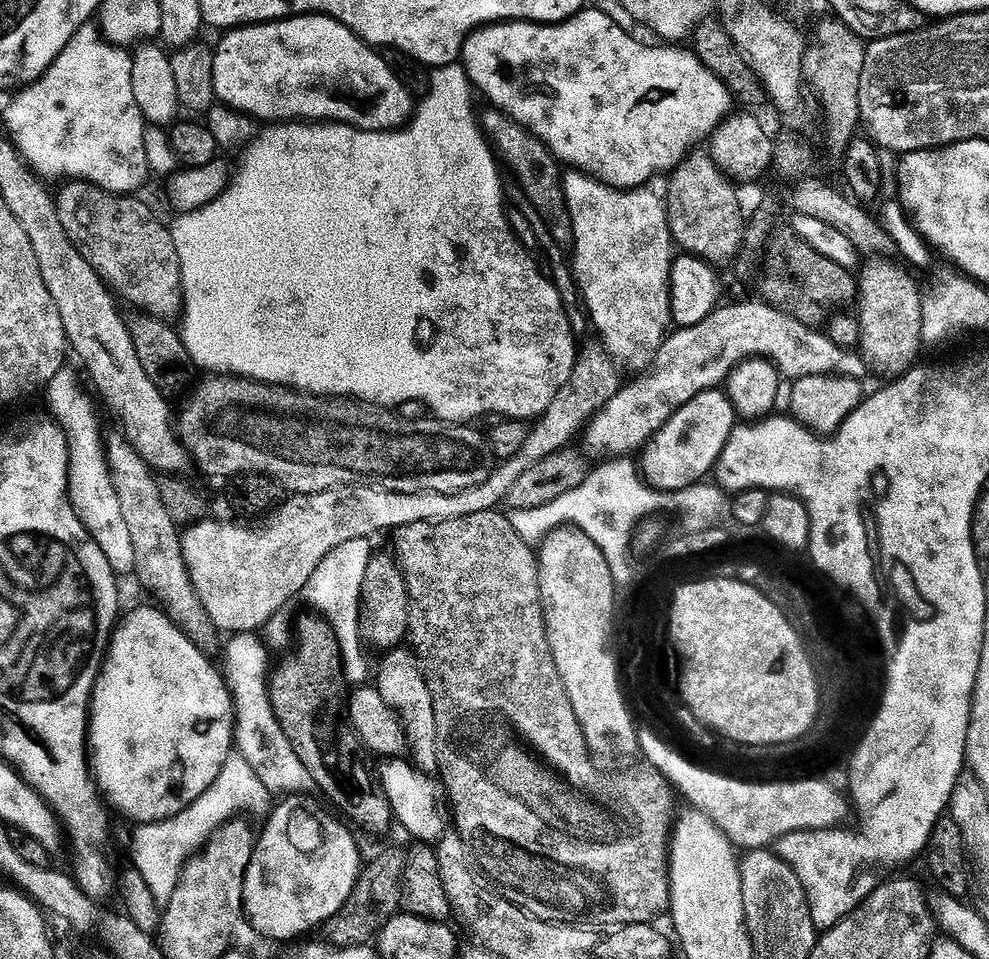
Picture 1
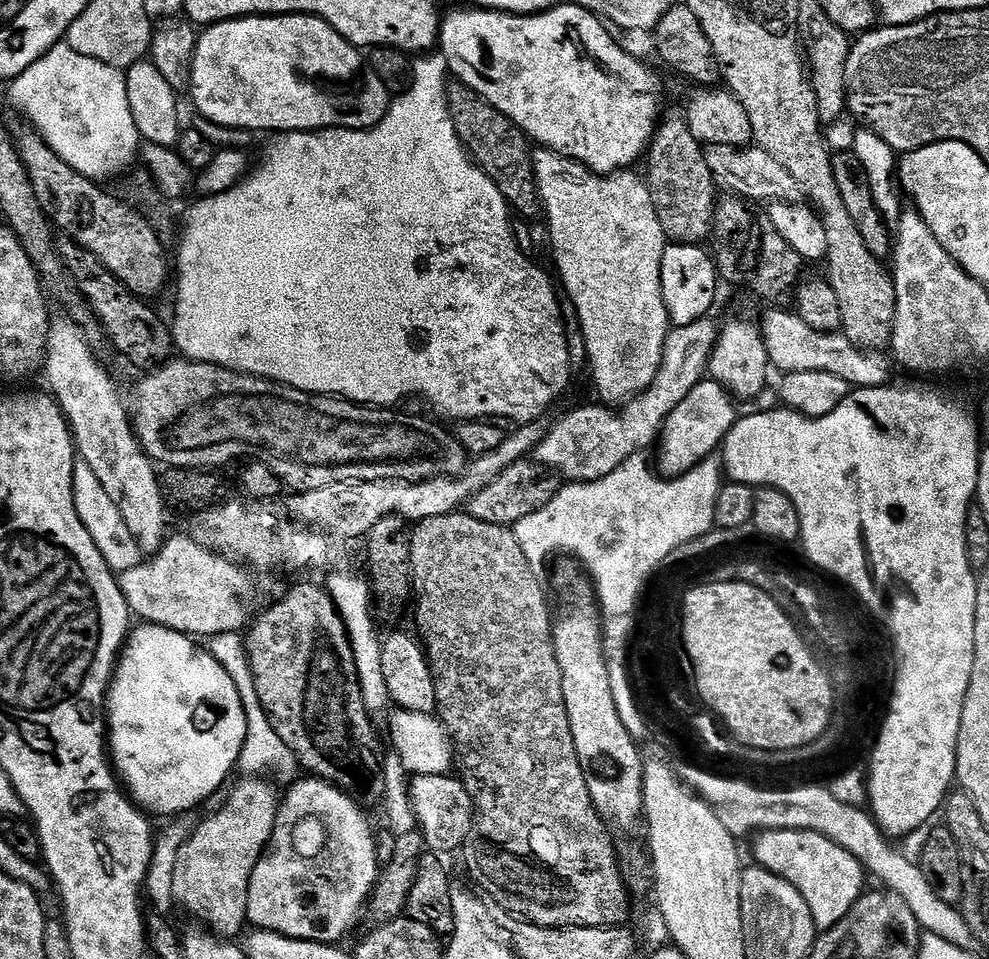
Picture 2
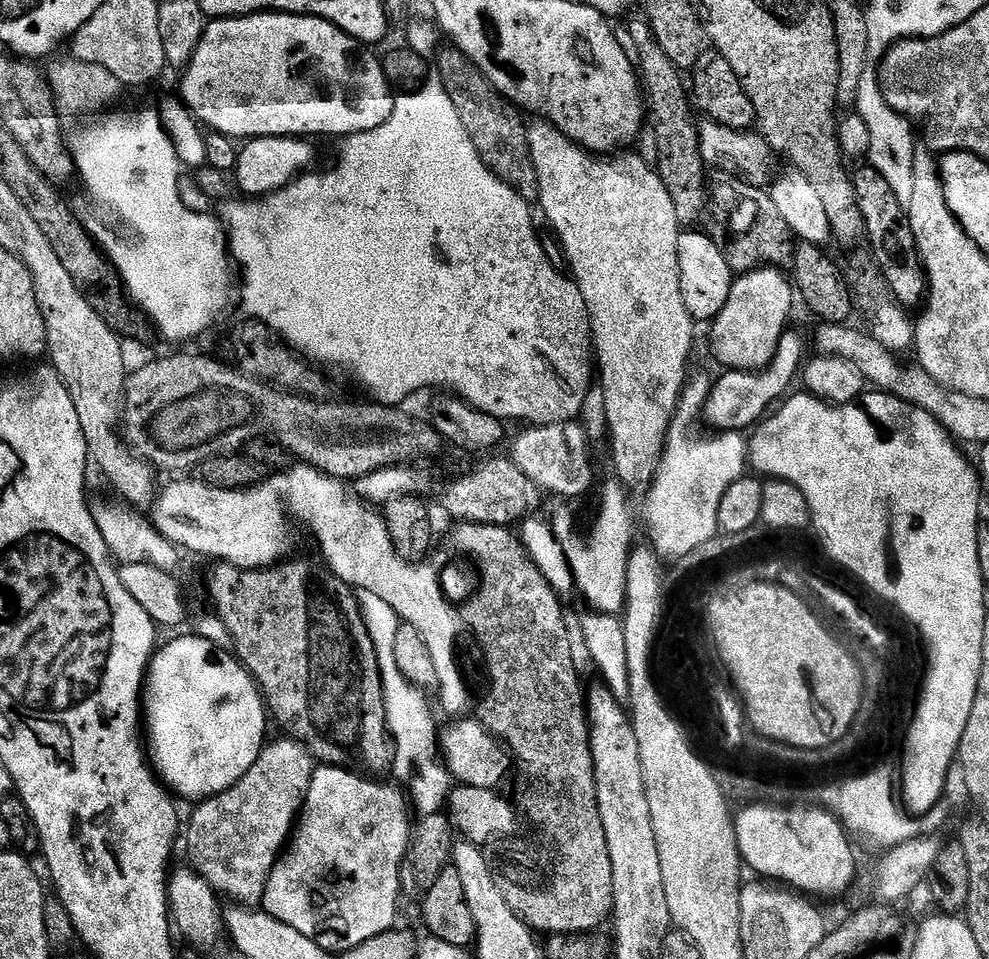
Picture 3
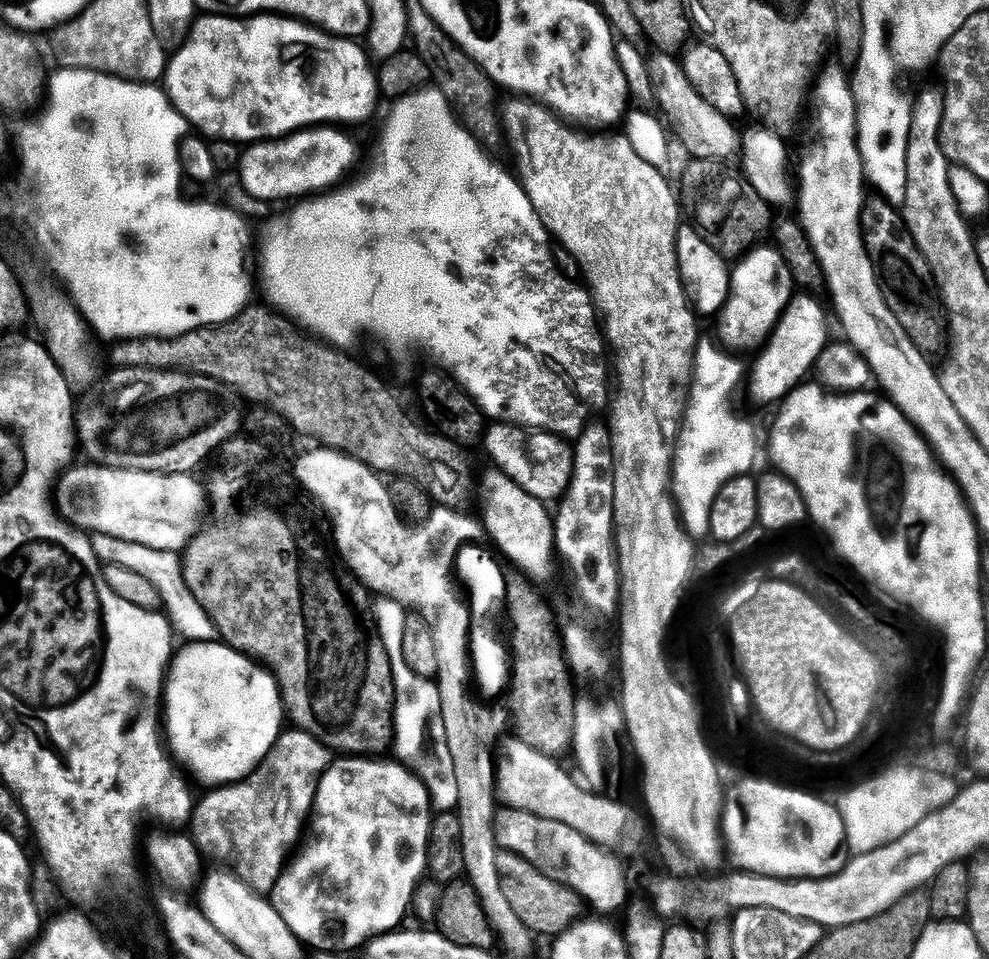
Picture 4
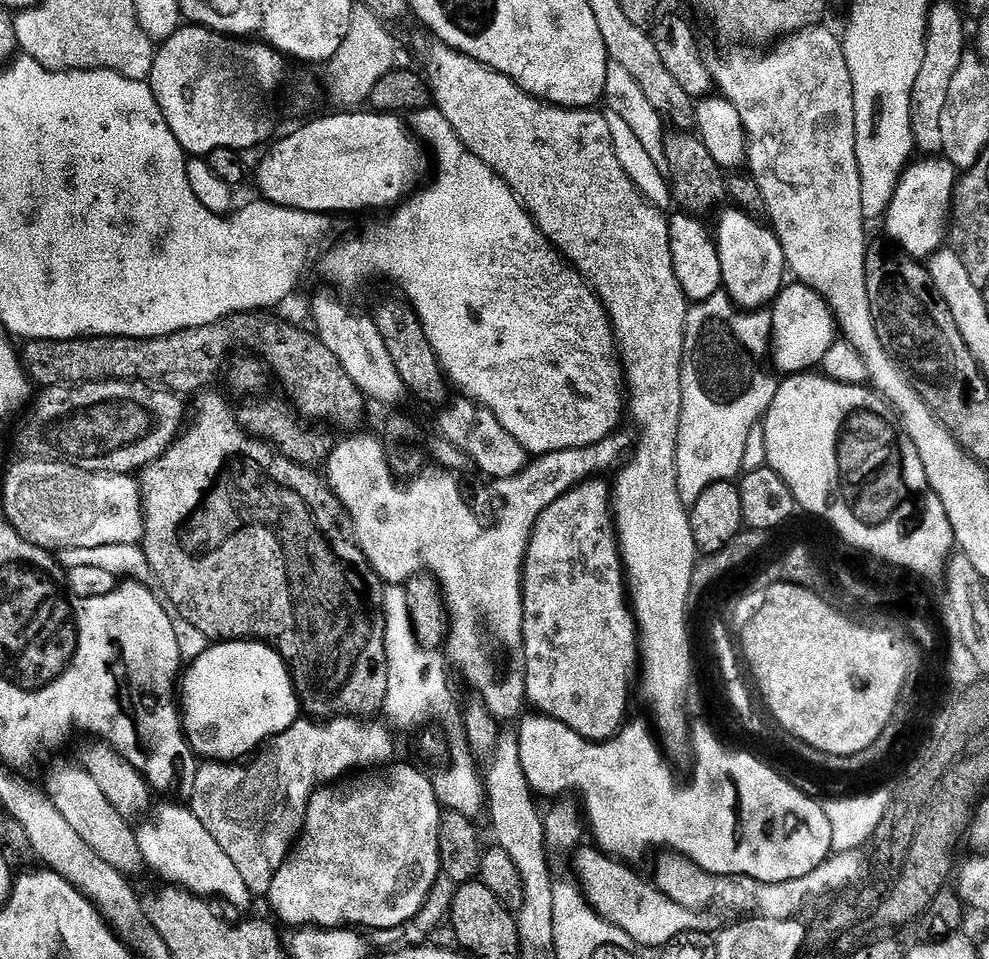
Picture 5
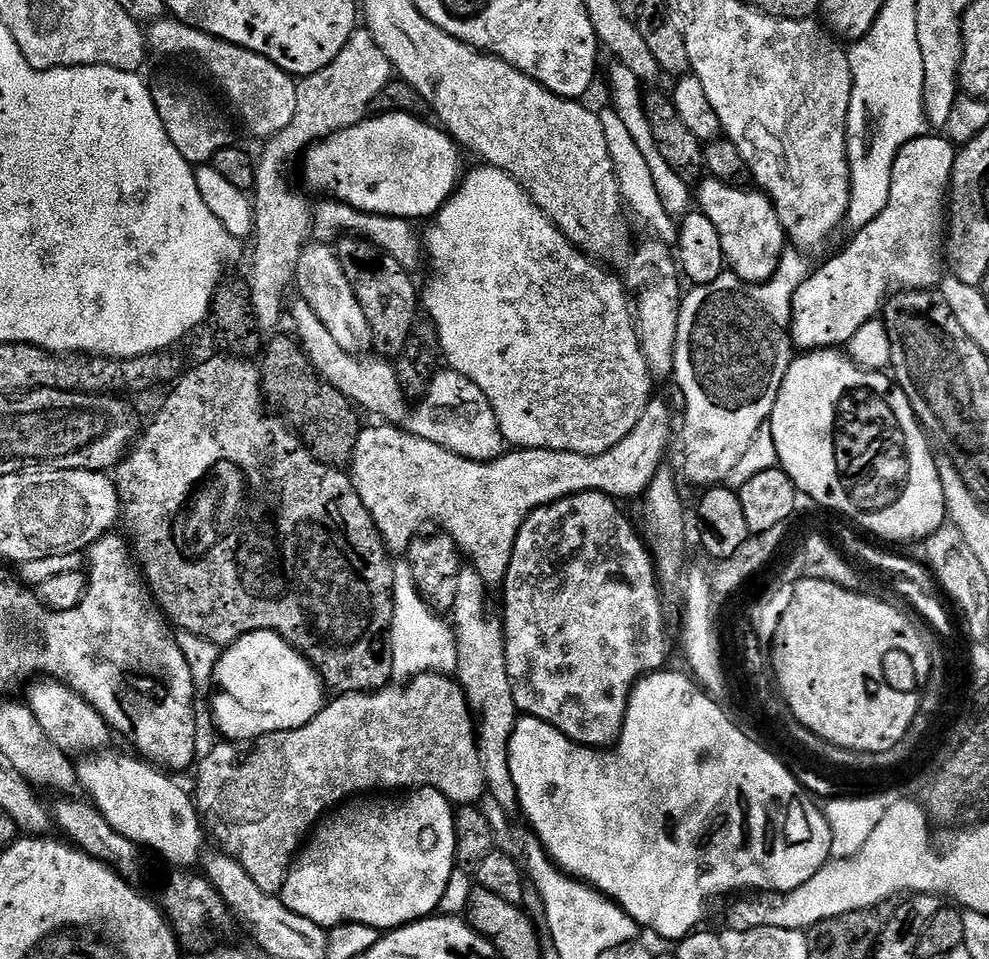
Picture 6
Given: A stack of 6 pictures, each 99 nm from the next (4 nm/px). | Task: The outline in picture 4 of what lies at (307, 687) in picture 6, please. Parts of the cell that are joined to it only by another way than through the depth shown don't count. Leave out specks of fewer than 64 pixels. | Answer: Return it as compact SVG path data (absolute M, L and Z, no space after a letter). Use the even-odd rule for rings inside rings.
M188 642L183 647L184 649L181 652L179 649L173 655L166 681L166 740L170 745L171 755L175 757L179 752L188 752L188 750L212 750L212 748L218 748L220 742L222 742L222 746L226 742L226 744L230 744L236 750L254 750L254 762L258 762L258 758L265 760L268 756L264 753L264 750L271 750L276 744L276 739L281 736L286 728L284 700L280 697L280 687L277 686L272 673L263 664L253 660L251 656L244 656L241 652L236 652L223 642L209 642L206 644Z

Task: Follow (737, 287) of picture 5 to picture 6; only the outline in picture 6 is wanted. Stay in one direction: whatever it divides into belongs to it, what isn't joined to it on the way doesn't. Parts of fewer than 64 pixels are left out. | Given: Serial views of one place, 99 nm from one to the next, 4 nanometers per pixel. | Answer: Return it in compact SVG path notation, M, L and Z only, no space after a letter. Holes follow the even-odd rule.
M705 178L694 192L699 211L714 222L718 238L722 238L722 250L727 267L747 284L764 284L778 270L780 259L786 251L784 227L778 218L772 201L765 193L751 187L735 188L726 182Z

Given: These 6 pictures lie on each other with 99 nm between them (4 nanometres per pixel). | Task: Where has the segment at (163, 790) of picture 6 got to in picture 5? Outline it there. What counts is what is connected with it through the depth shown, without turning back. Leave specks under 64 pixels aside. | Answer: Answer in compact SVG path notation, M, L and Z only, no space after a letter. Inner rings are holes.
M176 802L168 803L172 804L164 804L157 810L152 824L144 824L135 829L136 841L145 865L149 869L152 867L164 879L161 881L169 885L187 888L195 896L219 898L225 904L232 904L241 910L247 909L247 904L253 903L254 897L242 879L242 874L238 874L238 866L234 866L234 862L230 862L226 855L226 850L214 842L210 830L198 822L191 807Z

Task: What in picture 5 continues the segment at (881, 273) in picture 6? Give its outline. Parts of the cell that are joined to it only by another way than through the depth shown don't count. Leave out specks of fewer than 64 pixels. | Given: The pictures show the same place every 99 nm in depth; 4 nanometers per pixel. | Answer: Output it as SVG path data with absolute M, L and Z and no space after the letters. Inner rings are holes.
M920 158L917 162L909 163L896 187L894 198L890 202L882 223L888 231L893 245L906 256L912 256L921 262L927 261L935 252L945 247L946 237L950 232L950 217L952 214L952 193L956 191L958 170L949 160L943 158ZM792 282L781 288L780 295L776 297L770 311L770 360L775 371L780 374L808 374L819 369L826 358L826 350L830 350L830 346L838 339L836 317L824 296L806 284Z

